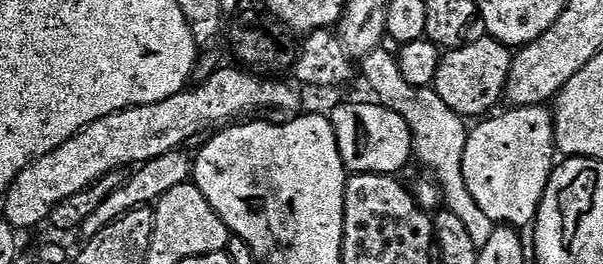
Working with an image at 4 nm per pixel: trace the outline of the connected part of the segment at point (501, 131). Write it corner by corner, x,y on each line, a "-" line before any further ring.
534,104
528,108
508,107
508,112
488,115
480,119
468,134
468,146
464,154
465,182
472,198
485,209
527,208
528,217
539,214
545,190
551,181
551,173
557,167
557,137
555,135
555,118
552,109

